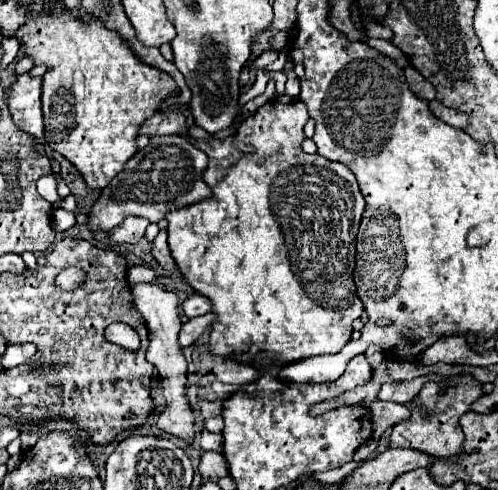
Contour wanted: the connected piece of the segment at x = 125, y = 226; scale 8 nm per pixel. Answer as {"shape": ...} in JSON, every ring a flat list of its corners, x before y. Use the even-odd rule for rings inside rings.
{"shape":[[128,216,118,228,108,232,108,238,116,244,136,244,144,236,144,230,146,230,148,224,150,222,146,218]]}

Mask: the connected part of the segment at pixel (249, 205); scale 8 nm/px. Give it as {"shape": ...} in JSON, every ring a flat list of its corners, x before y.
{"shape":[[272,100,268,104,264,104,262,108,258,108,258,112,254,116,248,116,242,126,238,128,238,132,226,140,192,140,194,144,200,144,200,148,208,154,210,164,216,164,214,168,218,168,218,180,212,182,212,198,202,200,194,206,186,206,180,210,172,210,166,214,168,220,168,246,170,246,170,254,176,262,176,266,180,268,184,280,194,288,194,292,206,296,212,304,210,312,216,314,218,320,212,322,212,332,210,332,210,354,212,356,240,356,240,358,230,358,238,364,248,364,248,366,262,366,264,372,270,374,278,374,278,370,286,364,310,358,310,356,318,356,318,354,334,354,340,352,352,334,352,322,356,318,360,318,360,314,364,312,360,298,356,296,356,286,354,286,354,258,356,258,356,234,358,234,358,226,362,220,362,212,364,212,364,198,362,192,358,188,358,182,354,178,354,172,348,170,348,166,340,164,340,162,330,162,326,158,322,158,320,154,306,154,302,152,302,140,304,140,304,124,308,122,308,110,304,102,296,102,296,104,282,104,278,100]]}

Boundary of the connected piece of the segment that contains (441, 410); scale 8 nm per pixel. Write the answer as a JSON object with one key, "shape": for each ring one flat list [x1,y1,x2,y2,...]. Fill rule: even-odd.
{"shape":[[456,376,450,378,452,382,456,382,456,386,450,386,444,394,438,394,438,386,436,382,428,382,424,384,422,392,418,394,420,404,424,406,424,410,428,412,428,418,424,414,420,414,418,410,412,410,412,416,408,422,400,422,392,428,390,434,390,448,412,448,412,450,420,450,424,454,428,454,430,458,438,460,438,458,454,458,462,454,462,442,464,442,464,434,460,430,460,416,464,412,470,410,472,402,476,402,482,396,482,388,480,384,472,378,472,376]]}

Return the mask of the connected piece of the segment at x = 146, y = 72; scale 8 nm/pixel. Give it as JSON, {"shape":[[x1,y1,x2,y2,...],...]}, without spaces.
{"shape":[[62,2,56,4,54,14,42,12,38,18,30,16,28,22,16,32,16,38,24,44,26,54,34,60,34,64,48,66,42,84,44,138,48,146,72,162,90,190,106,188,110,180,120,174,122,166,126,166,126,162,138,152,138,126,160,110,166,96,178,92,176,82,168,74,152,66,144,66,130,52,130,46,118,38,118,34,106,30,102,22,78,22,74,12,62,8]]}

